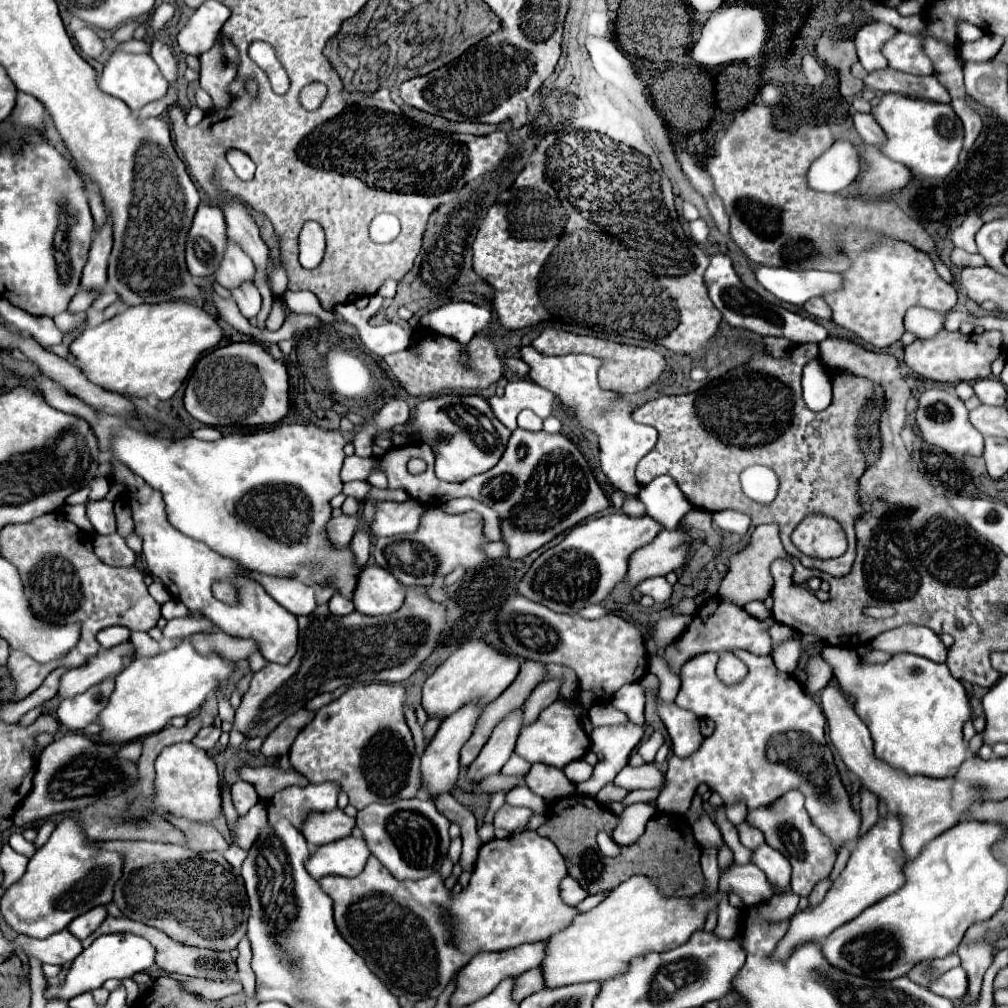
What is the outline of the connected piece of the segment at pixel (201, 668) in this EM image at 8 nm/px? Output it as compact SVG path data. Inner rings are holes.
M183 641L179 647L155 657L137 657L115 679L115 691L111 693L107 707L97 717L97 725L101 727L97 737L105 743L121 745L143 735L157 733L169 723L169 719L195 711L231 673L231 661L217 655L197 655L189 641Z

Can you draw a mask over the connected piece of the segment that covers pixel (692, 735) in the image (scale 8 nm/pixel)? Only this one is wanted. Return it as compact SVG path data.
M657 699L657 713L669 731L673 753L681 759L693 755L697 747L703 743L703 733L697 715L677 707L675 703L661 703L659 699Z

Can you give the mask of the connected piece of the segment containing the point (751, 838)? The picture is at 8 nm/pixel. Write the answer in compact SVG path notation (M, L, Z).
M743 821L743 823L739 823L737 825L737 833L739 833L739 839L741 839L741 843L747 847L747 849L757 849L765 839L763 839L763 835L761 835L761 831L757 831L757 827L753 827L753 825L749 825L747 821Z

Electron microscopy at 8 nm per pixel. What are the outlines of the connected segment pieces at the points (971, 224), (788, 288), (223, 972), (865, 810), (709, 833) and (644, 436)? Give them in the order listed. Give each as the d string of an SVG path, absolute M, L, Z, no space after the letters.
M977 213L969 215L951 235L951 241L955 243L955 247L965 249L967 253L977 253L977 245L975 245L975 233L981 229L983 221L979 219Z
M759 265L753 269L753 275L777 299L793 305L803 305L811 297L821 297L825 291L841 287L841 277L827 271L793 271L789 267Z
M107 915L107 919L95 929L95 933L91 933L85 941L83 941L83 947L89 947L93 939L105 935L105 933L135 933L135 935L141 935L145 939L149 939L149 943L153 943L155 951L157 951L157 959L155 959L155 965L163 971L177 971L179 975L187 975L187 977L203 977L203 979L211 979L211 981L231 981L231 979L237 979L237 963L233 961L233 957L229 953L217 953L217 951L211 951L211 949L199 949L199 947L185 947L173 939L169 939L167 935L163 935L161 931L153 929L153 927L147 927L139 921L131 921L127 917L113 917L113 915Z
M863 789L861 791L861 829L859 829L859 837L865 835L865 831L869 831L869 827L873 827L873 823L877 823L877 819L879 819L877 817L877 805L879 805L877 797L871 791Z
M703 813L703 817L693 825L693 833L695 833L695 839L701 847L721 849L721 845L723 845L723 837L707 813Z
M531 345L521 347L519 357L529 365L529 377L543 389L555 393L565 407L575 409L577 419L585 429L591 429L599 437L601 449L601 469L607 479L625 495L633 497L639 493L639 483L635 481L635 465L645 453L649 453L657 441L655 428L635 423L631 413L635 407L613 391L603 391L599 387L597 372L601 366L599 359L591 355L563 355L563 357L545 357L537 353Z

